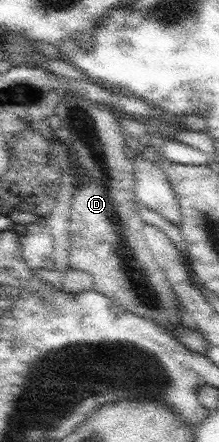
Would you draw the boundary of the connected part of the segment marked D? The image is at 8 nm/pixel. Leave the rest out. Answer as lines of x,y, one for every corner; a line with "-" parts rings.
71,90
67,92
66,98
61,98
61,102
56,108
56,114
65,127
71,131
69,138
73,144
72,149
75,151
80,167
86,171
86,175
91,179
90,182
78,186
72,199
68,228
69,266
71,269
89,272
89,275
93,276
92,289
116,300
129,312
152,318
158,325
165,326
165,328
169,324
171,326
179,324
179,308
177,306
179,306
180,299
171,287
165,271
153,256
145,240
145,233
143,233
146,223
138,212
138,198
136,197
134,180
135,168
127,156
127,136
120,123
121,114
109,104
103,104
97,100
87,100
81,94
71,96

